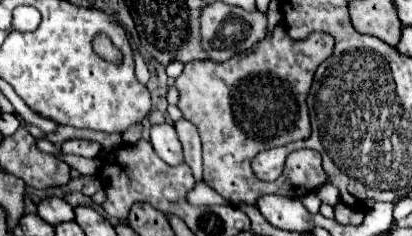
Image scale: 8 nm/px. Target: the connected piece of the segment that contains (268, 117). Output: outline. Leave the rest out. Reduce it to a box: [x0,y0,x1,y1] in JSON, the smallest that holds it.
[176,26,335,206]

